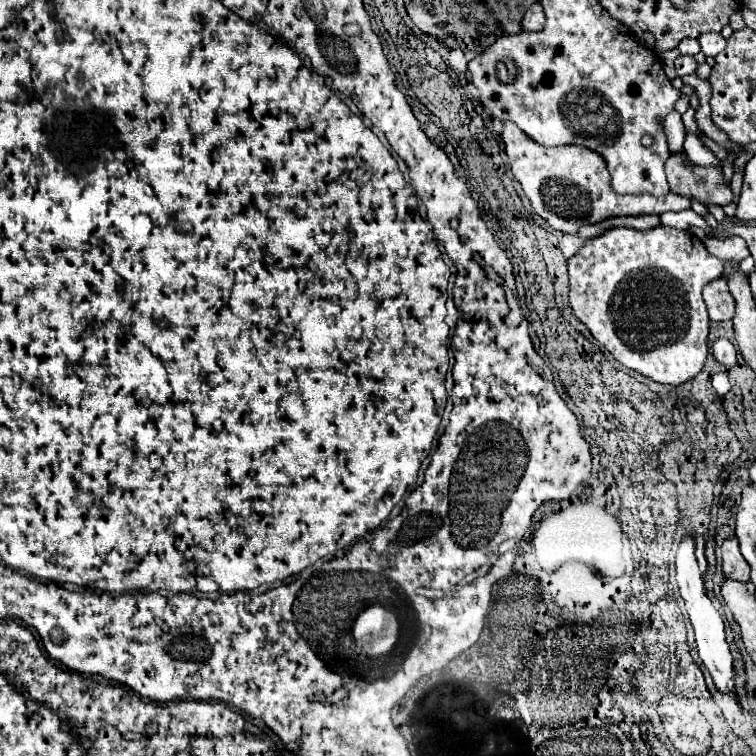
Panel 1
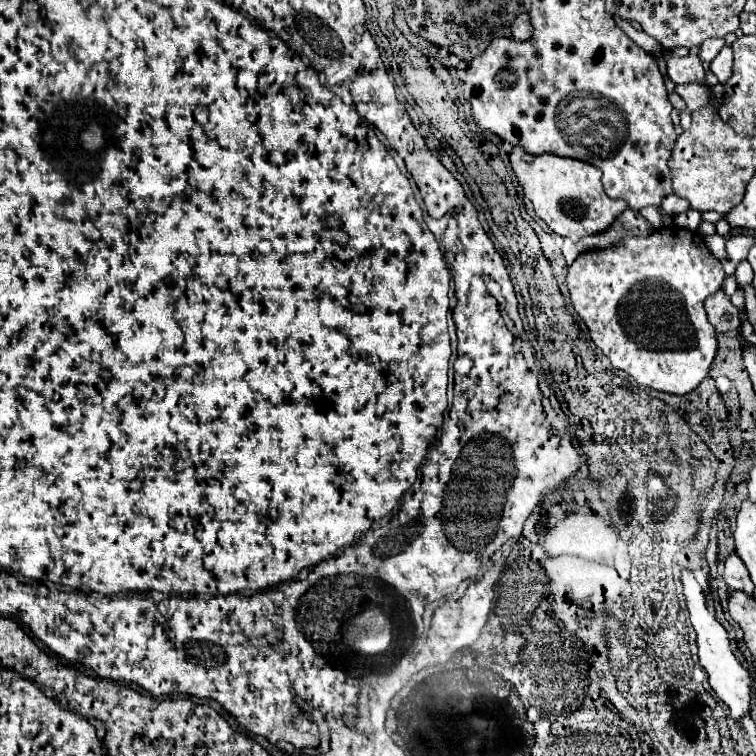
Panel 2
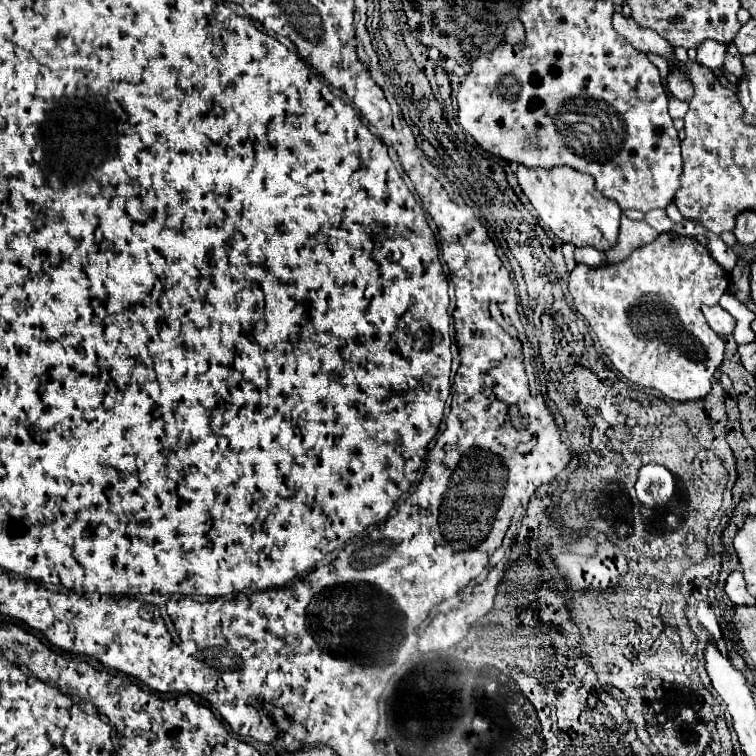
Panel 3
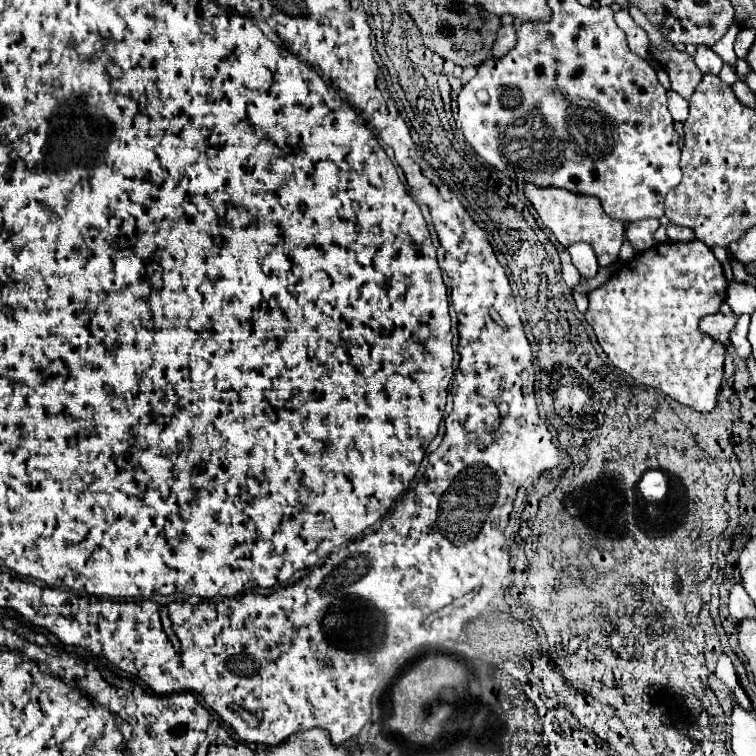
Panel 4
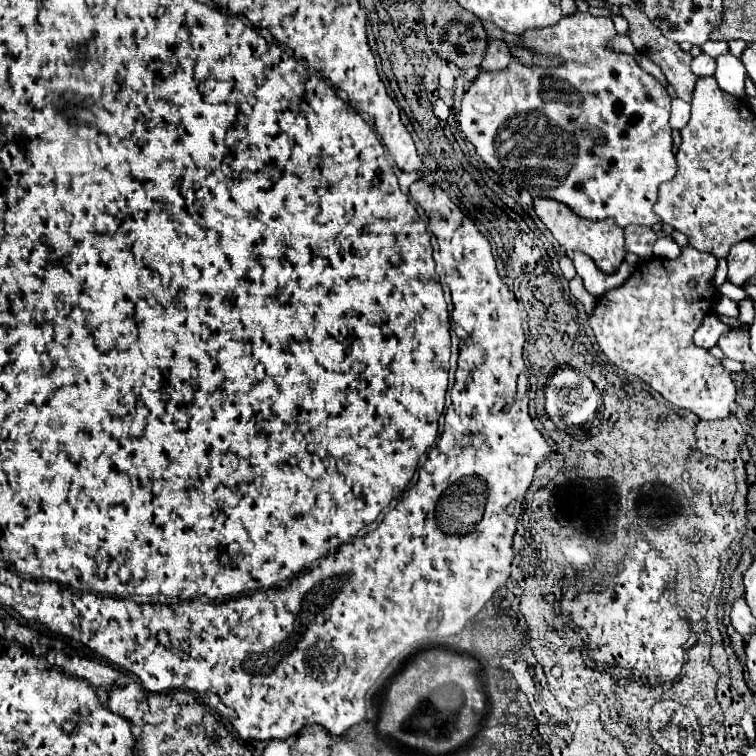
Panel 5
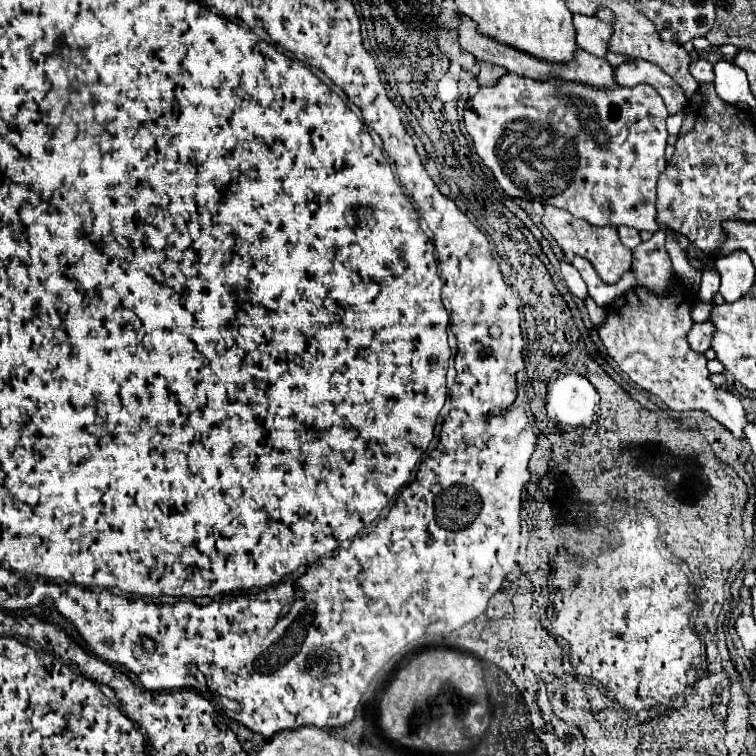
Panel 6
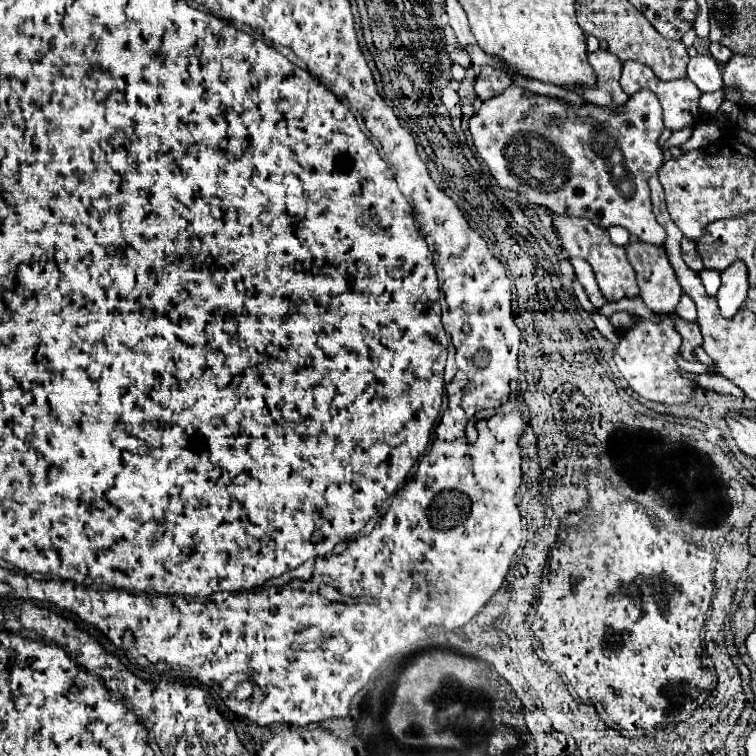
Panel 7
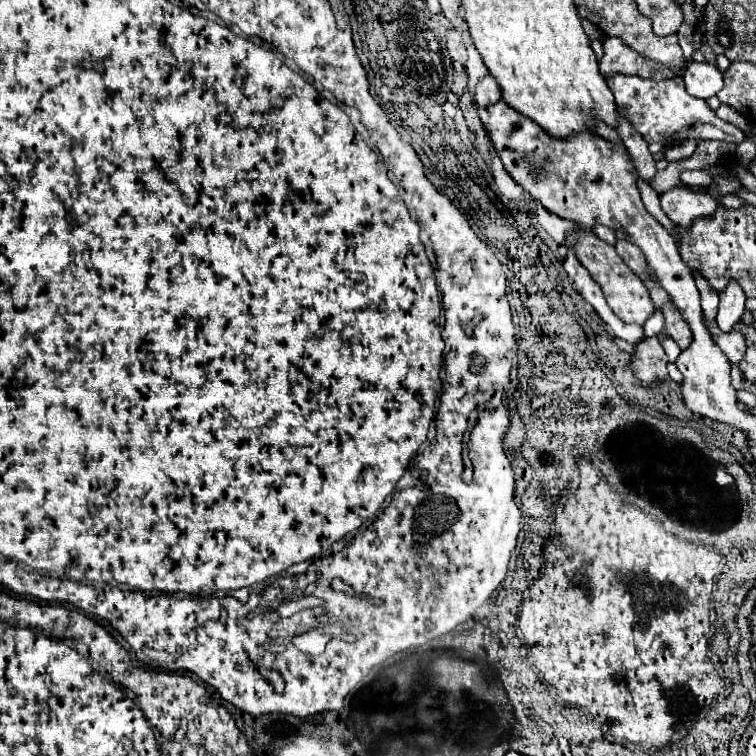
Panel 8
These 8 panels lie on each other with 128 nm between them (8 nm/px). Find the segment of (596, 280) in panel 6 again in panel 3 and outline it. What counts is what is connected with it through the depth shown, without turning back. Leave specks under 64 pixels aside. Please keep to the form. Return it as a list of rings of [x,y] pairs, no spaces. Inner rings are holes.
[[[577,247],[574,258],[578,264],[596,267],[606,264],[606,255],[592,247]]]

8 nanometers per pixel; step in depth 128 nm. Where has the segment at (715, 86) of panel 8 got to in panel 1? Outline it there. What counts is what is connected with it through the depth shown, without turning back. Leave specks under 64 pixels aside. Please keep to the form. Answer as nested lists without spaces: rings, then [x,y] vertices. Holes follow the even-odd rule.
[[[712,32],[702,34],[702,36],[698,38],[698,42],[700,42],[702,52],[704,52],[706,56],[716,56],[716,54],[720,54],[720,52],[724,50],[724,46],[726,46],[726,40],[724,40],[720,34],[712,34]]]

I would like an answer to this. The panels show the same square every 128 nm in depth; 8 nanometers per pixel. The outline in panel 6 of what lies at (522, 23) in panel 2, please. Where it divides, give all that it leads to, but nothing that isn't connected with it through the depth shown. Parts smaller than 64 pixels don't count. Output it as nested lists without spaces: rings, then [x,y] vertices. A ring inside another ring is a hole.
[[[482,62],[480,74],[478,74],[478,84],[480,86],[492,86],[504,74],[506,74],[506,70],[502,66],[492,66],[492,62]]]

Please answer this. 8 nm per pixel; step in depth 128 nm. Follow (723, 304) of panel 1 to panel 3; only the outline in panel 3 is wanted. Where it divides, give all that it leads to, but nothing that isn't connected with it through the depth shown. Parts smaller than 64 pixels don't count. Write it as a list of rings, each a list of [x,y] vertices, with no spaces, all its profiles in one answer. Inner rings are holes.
[[[720,304],[716,306],[702,306],[702,314],[708,322],[708,326],[720,334],[720,336],[728,336],[734,332],[734,326],[736,326],[736,320],[730,312],[726,312]]]

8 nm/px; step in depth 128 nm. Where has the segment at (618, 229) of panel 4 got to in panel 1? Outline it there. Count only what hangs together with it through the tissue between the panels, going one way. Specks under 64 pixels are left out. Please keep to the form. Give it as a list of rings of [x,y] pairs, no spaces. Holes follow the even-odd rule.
[[[504,122],[502,140],[506,146],[506,156],[510,158],[512,174],[532,202],[534,212],[558,232],[576,234],[580,226],[596,224],[610,216],[662,214],[668,210],[678,212],[690,208],[688,198],[670,192],[664,198],[656,198],[652,194],[616,194],[612,190],[612,178],[602,154],[596,154],[596,150],[588,150],[586,146],[544,148],[538,142],[532,142],[532,138],[520,132],[520,128],[516,128],[512,122]]]

